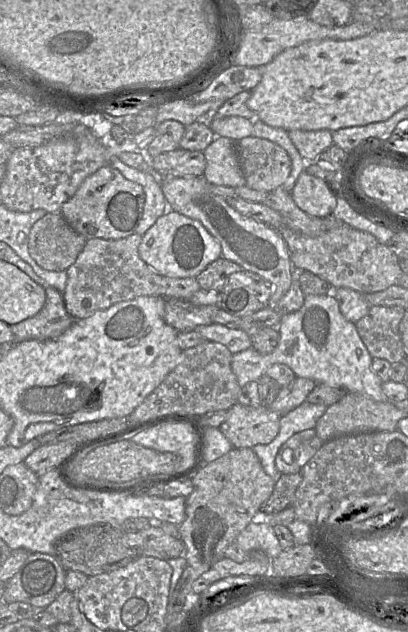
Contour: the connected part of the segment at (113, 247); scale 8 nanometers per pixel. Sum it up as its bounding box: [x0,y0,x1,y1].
[62,234,200,320]

